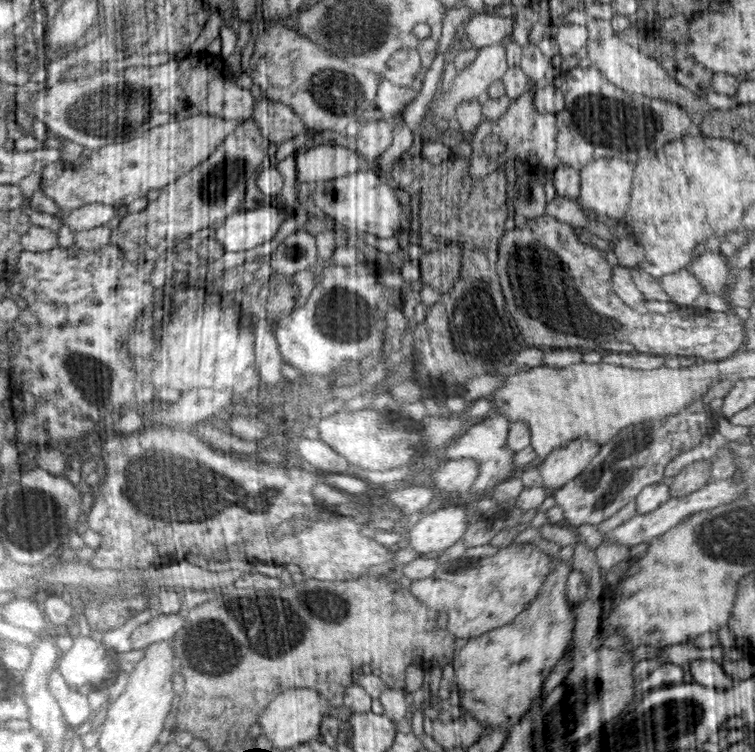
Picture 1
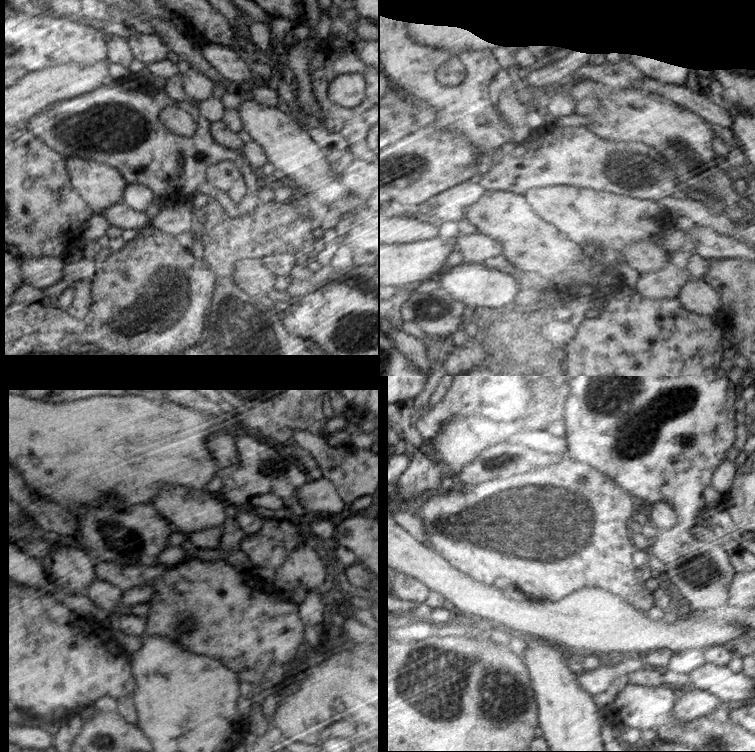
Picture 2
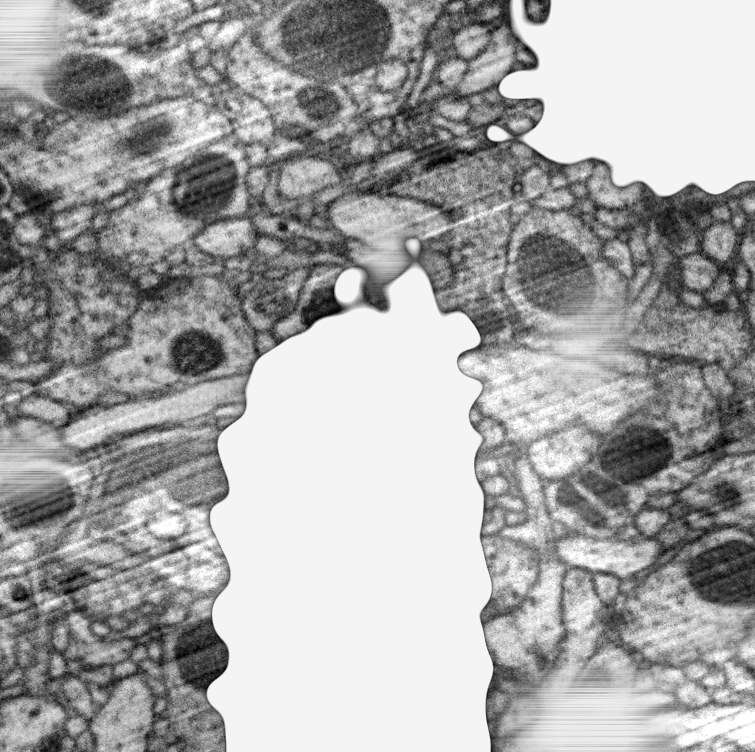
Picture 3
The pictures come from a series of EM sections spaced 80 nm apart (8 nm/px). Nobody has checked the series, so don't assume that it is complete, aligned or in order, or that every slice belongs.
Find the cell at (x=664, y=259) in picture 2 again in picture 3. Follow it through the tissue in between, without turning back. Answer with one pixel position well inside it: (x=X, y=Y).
(x=66, y=225)

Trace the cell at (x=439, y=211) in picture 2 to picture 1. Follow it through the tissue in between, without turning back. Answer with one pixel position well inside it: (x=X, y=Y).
(x=277, y=123)

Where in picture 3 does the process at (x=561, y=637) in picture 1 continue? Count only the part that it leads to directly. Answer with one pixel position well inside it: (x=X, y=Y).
(x=527, y=641)

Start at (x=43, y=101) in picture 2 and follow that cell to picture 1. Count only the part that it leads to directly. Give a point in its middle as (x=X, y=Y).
(x=623, y=66)

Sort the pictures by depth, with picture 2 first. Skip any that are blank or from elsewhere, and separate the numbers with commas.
2, 1, 3

